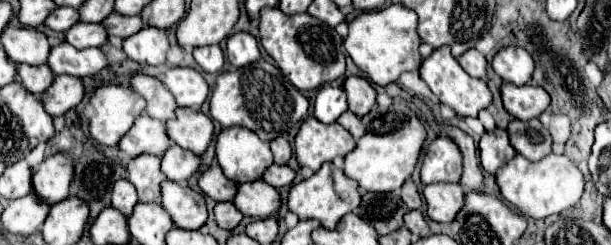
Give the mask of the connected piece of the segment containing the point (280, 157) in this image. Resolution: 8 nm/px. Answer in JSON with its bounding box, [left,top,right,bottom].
[270,138,292,164]

